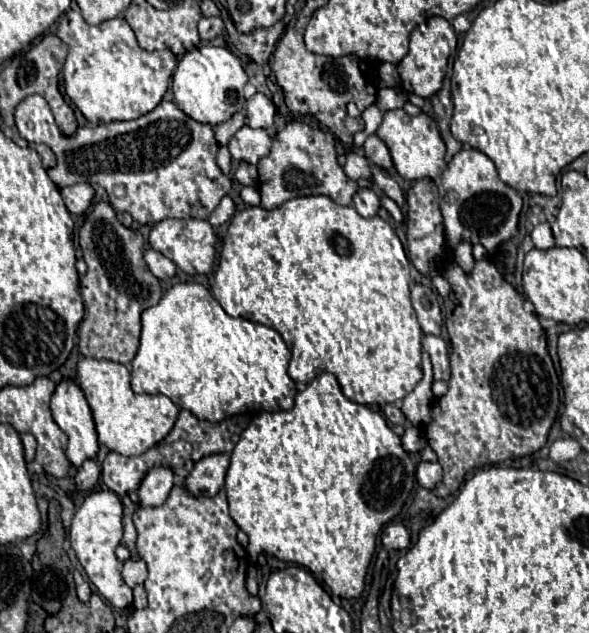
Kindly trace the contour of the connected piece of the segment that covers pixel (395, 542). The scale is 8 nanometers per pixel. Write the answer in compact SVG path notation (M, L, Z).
M388 524L382 532L382 544L386 550L404 550L410 546L410 532L404 524Z

